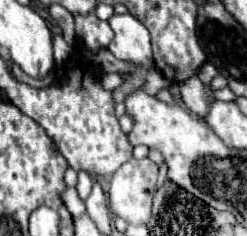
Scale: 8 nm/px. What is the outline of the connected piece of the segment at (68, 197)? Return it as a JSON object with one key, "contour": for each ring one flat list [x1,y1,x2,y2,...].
{"contour":[[66,189,66,191,62,193,62,203,64,203,64,207,70,211,72,219,78,219,78,217,84,213,84,201,80,201,76,189]]}

